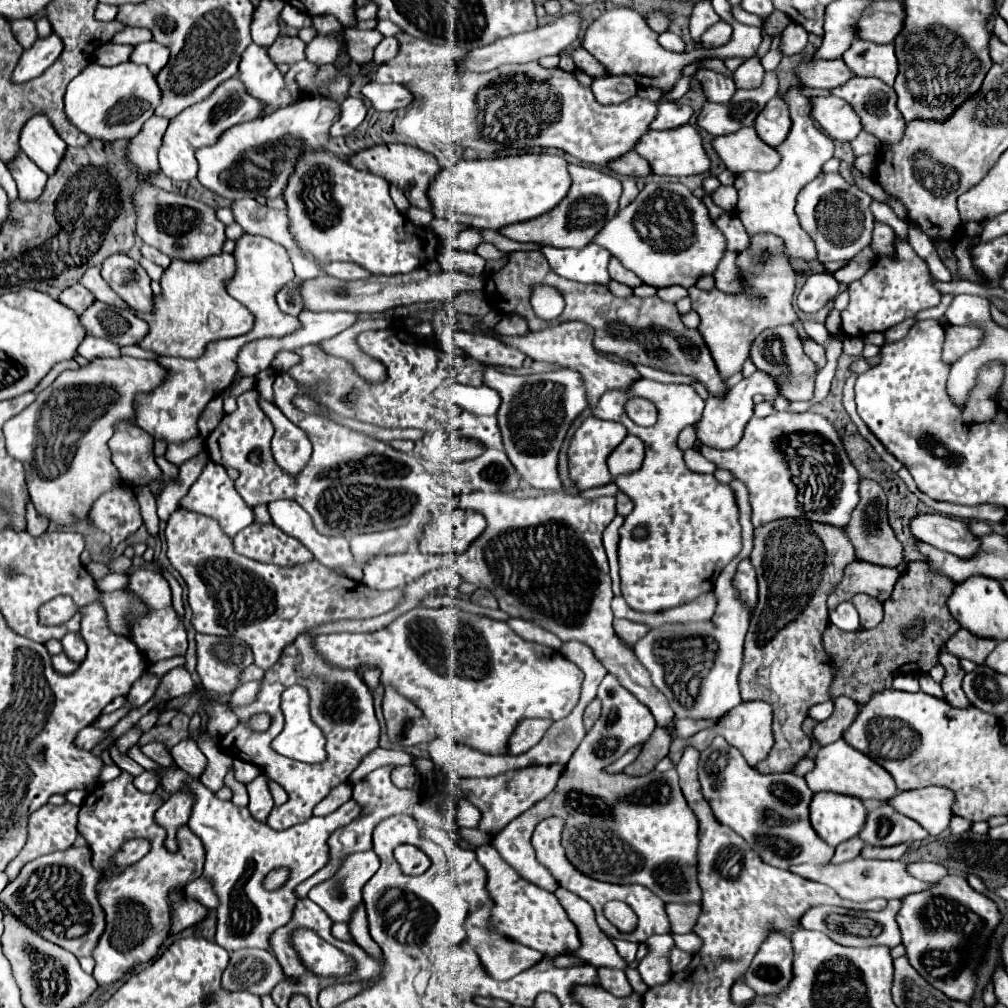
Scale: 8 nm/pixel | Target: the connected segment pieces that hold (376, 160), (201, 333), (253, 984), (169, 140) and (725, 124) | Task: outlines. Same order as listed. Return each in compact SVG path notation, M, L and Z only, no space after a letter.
M382 144L382 146L372 146L368 150L358 152L348 162L358 170L372 172L376 176L386 178L390 184L398 186L406 194L406 198L410 200L412 206L418 206L424 210L432 208L432 204L428 200L428 188L440 172L440 162L436 156L432 156L420 148L414 148L414 146L406 146L406 144Z
M216 254L216 256L208 256L202 260L172 260L170 266L164 270L162 278L160 278L160 286L162 292L154 296L152 302L152 312L136 312L134 308L128 308L118 294L112 292L112 288L104 282L104 278L100 276L100 268L88 268L84 272L84 276L80 278L80 284L84 288L88 288L96 300L102 300L106 304L114 304L118 308L124 310L132 310L138 318L142 318L148 324L148 334L138 342L140 348L144 350L154 350L160 356L182 357L186 359L199 358L204 354L204 348L210 340L220 340L220 338L232 338L232 336L240 336L246 330L252 328L252 314L248 312L248 308L244 308L244 304L240 304L238 300L234 300L226 290L224 290L224 280L228 280L234 274L234 256L232 254Z
M242 948L230 954L228 968L224 970L222 984L226 990L246 990L256 996L266 996L274 984L286 980L282 966L268 950Z
M238 78L228 80L226 84L222 84L222 88L218 88L218 92L214 92L214 96L202 100L202 104L194 106L194 108L186 108L186 112L180 112L180 116L176 116L162 140L160 146L160 170L176 180L176 182L188 182L192 178L196 178L198 172L198 164L194 158L194 152L202 146L210 146L216 142L216 138L228 130L232 124L238 122L250 122L254 118L258 118L262 112L262 104L258 104L258 100L254 100L244 88L242 82Z
M766 72L764 84L758 90L736 90L730 102L716 104L704 102L698 114L698 126L712 136L730 134L744 126L754 126L754 118L764 104L778 92L778 74Z

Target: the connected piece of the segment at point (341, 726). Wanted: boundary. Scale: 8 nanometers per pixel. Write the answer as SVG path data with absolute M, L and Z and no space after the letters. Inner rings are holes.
M300 634L292 644L288 644L282 650L278 662L266 670L264 678L260 680L260 692L256 694L256 700L246 706L230 706L230 710L236 712L242 718L242 722L250 714L268 712L272 716L272 726L266 732L252 732L252 730L240 726L240 728L230 730L228 736L224 736L222 740L218 740L218 748L224 754L260 766L270 780L278 782L286 790L288 802L282 806L274 806L270 816L266 818L266 824L274 830L286 830L286 828L292 828L292 826L308 820L312 816L312 808L322 798L326 798L334 786L342 784L358 768L360 760L378 746L380 726L376 724L370 688L366 686L366 682L362 680L362 676L356 670L330 664L316 650L314 640L316 640L314 634ZM294 684L304 686L310 694L312 722L322 730L322 734L326 738L326 754L328 756L324 762L318 762L318 764L298 762L298 760L280 756L270 748L272 738L282 730L282 724L284 724L284 716L280 710L280 696L286 688L290 688Z

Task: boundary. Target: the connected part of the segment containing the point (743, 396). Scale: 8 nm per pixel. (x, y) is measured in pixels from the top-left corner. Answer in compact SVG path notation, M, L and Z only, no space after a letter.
M754 372L750 378L738 382L734 388L726 390L722 396L708 396L706 400L706 408L702 418L694 424L696 428L696 436L704 446L710 448L732 448L740 442L742 438L742 430L746 426L746 422L752 418L752 396L754 394L774 394L778 396L778 388L774 384L774 380L770 380L770 376L766 376L764 372Z

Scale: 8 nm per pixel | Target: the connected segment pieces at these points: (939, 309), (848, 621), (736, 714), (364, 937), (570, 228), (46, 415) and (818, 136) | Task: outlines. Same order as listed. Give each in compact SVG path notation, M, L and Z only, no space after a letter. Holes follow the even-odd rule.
M942 296L942 300L940 300L938 306L934 306L934 308L926 308L926 310L918 312L918 314L916 314L916 320L926 320L926 318L936 318L936 320L940 320L940 318L944 316L944 312L946 312L950 300L952 300L952 296Z
M842 602L834 610L830 610L828 620L830 620L830 624L834 624L840 630L846 630L846 632L852 632L852 630L860 628L858 612L854 610L854 606L850 602Z
M742 702L742 704L738 704L736 708L732 708L732 710L717 723L708 720L695 721L689 718L676 720L675 730L672 735L674 742L672 742L672 746L670 746L670 754L668 754L668 756L670 756L670 758L674 760L674 764L676 764L676 762L680 760L680 756L682 756L682 750L686 750L688 744L690 744L692 748L696 748L698 752L702 752L702 750L712 742L712 738L720 734L726 738L726 742L728 742L730 746L734 746L734 748L740 750L740 754L744 756L744 760L746 760L750 766L754 766L758 760L764 760L764 758L766 758L766 752L770 752L770 748L772 748L772 744L774 744L774 736L772 736L770 724L772 724L772 708L766 706L764 702ZM684 735L694 736L684 738L684 740L675 740Z
M360 904L360 906L356 906L356 908L352 910L348 928L350 928L350 936L354 938L354 942L356 942L358 946L362 946L370 956L380 956L380 948L376 946L376 942L374 942L374 940L370 938L370 934L368 934L368 920L366 920L364 904Z
M568 164L568 172L572 176L572 188L558 206L534 220L508 224L498 232L516 242L542 242L556 248L584 248L600 232L600 228L616 216L622 184L618 178L596 168Z
M130 356L96 358L78 370L64 370L26 410L4 424L6 450L12 458L18 458L24 464L28 494L40 514L56 524L72 524L76 518L86 518L92 502L100 494L120 484L122 478L118 476L108 450L114 424L118 420L134 420L134 396L138 392L154 390L164 376L164 368L154 360L138 360Z
M786 90L784 100L790 106L792 128L790 128L784 144L780 144L776 148L776 152L780 154L780 164L772 172L764 172L764 174L762 172L742 172L736 176L734 188L738 192L738 202L736 202L734 212L750 236L774 234L774 236L782 238L784 254L788 260L800 258L804 262L812 262L818 256L816 246L810 240L810 236L806 236L806 232L802 232L798 218L794 214L794 204L796 204L798 192L808 182L812 182L816 176L820 176L822 164L828 162L834 154L834 144L822 130L818 130L814 126L816 122L810 118L810 100L808 98L800 96L798 90Z

